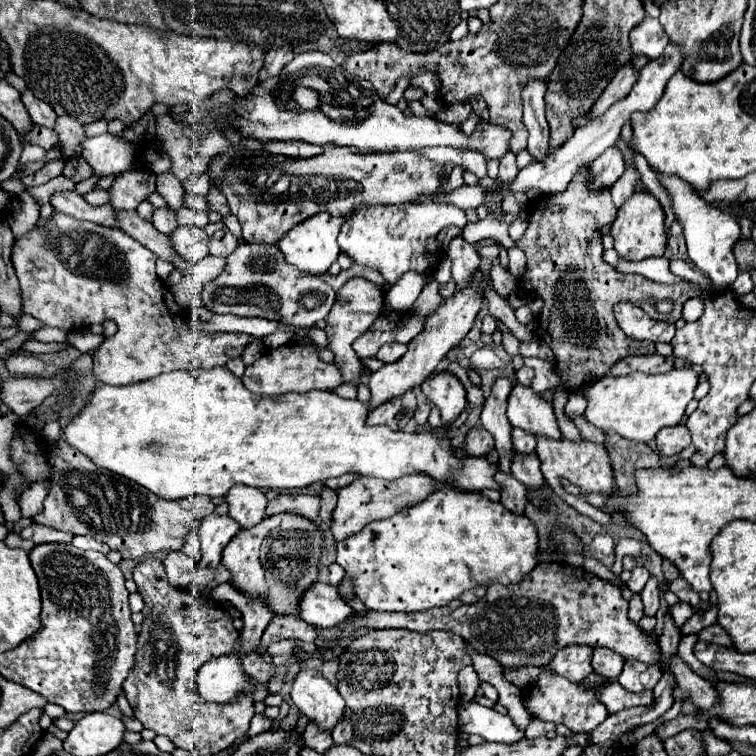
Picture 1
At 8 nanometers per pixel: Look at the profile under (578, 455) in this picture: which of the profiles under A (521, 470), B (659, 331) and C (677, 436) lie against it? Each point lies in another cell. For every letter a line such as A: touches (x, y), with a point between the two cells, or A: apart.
A: touches (540, 468)
B: apart
C: apart

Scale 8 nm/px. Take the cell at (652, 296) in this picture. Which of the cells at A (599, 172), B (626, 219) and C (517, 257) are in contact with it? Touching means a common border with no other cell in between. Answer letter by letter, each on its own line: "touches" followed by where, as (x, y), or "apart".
A: touches (589, 182)
B: touches (615, 218)
C: touches (525, 257)

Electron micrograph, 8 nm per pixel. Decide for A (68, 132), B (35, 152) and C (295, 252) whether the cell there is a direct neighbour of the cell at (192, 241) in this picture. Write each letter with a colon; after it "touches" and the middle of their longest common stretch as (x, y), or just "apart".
A: apart
B: apart
C: apart

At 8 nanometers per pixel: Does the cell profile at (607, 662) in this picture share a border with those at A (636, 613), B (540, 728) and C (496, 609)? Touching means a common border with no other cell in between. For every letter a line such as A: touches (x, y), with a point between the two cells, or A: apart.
A: apart
B: apart
C: touches (612, 650)

